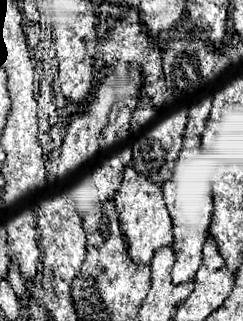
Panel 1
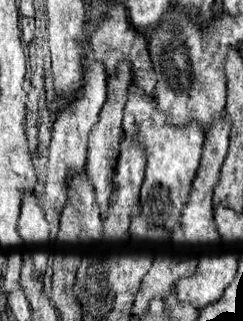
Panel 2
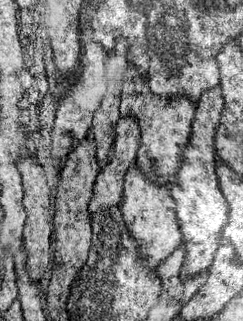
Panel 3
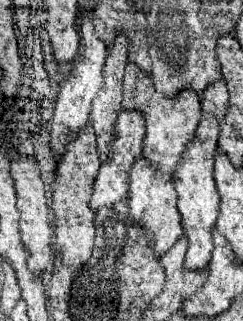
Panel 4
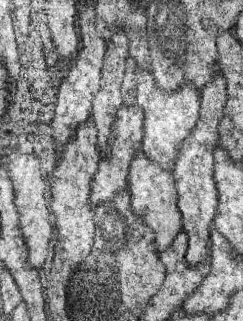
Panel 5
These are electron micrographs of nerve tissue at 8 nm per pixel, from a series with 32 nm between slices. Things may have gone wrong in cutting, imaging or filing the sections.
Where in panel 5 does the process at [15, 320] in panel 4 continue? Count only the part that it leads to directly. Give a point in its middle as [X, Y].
[20, 319]

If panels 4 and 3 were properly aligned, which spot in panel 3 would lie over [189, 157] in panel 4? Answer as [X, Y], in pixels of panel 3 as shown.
[185, 160]

